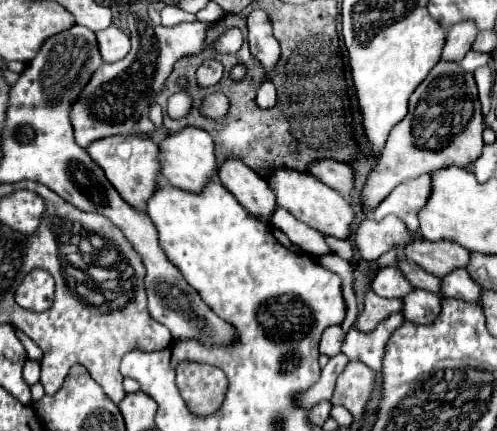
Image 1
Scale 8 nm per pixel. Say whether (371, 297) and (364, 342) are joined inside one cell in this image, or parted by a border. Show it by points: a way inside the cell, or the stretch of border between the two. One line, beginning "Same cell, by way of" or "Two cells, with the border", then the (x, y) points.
Two cells, with the border (354, 328), (362, 333), (371, 333), (376, 330), (376, 327), (384, 319), (387, 319), (393, 313), (403, 312)

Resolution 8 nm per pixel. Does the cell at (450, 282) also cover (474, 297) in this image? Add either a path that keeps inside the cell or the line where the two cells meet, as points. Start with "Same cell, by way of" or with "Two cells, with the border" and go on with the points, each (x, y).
Same cell, by way of (462, 286)

